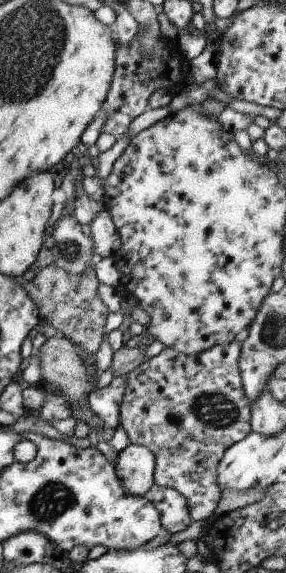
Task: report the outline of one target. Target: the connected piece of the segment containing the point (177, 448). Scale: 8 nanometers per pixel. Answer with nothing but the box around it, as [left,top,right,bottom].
[119,339,251,522]

